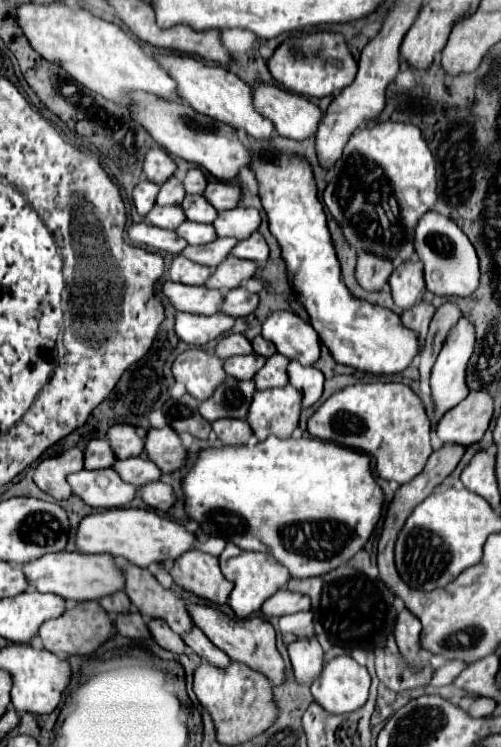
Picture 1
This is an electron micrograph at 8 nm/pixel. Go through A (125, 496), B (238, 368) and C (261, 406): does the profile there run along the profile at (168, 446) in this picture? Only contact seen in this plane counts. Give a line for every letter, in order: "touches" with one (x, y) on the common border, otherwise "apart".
A: apart
B: apart
C: apart

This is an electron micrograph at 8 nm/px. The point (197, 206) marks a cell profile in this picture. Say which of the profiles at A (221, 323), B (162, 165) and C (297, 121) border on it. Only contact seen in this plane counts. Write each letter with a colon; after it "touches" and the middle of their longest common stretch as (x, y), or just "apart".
A: apart
B: apart
C: apart

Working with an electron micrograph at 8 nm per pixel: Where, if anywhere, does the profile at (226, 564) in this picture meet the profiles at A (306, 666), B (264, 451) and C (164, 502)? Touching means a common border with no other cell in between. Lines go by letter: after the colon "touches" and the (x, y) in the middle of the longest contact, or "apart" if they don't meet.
A: apart
B: touches (263, 552)
C: apart

